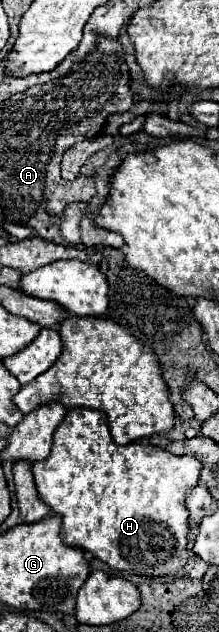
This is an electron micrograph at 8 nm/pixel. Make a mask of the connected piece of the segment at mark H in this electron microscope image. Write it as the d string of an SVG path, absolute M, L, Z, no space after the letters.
M71 409L53 433L53 449L45 461L33 465L33 477L43 503L63 519L61 539L69 547L93 553L97 559L117 571L145 577L167 577L179 573L187 563L189 513L185 505L187 491L197 485L201 461L183 455L177 457L161 447L129 443L117 445L111 439L107 415L93 409Z

